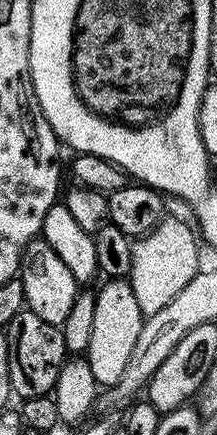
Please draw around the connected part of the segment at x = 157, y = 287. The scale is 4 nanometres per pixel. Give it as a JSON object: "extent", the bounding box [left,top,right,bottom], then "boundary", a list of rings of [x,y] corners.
{"extent":[127,215,201,315],"boundary":[[[166,215],[161,222],[145,237],[138,237],[132,242],[131,271],[127,278],[130,287],[135,291],[139,311],[143,315],[163,311],[199,271],[197,265],[201,257],[197,254],[199,237],[194,226],[173,215]]]}

